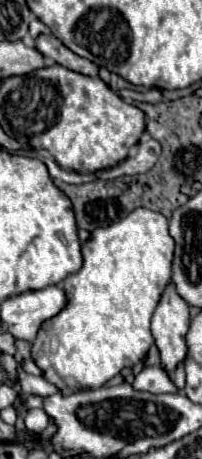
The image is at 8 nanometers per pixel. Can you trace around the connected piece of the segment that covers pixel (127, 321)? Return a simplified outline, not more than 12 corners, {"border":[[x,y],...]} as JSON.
{"border":[[139,207],[95,229],[33,361],[103,387],[153,345],[175,241]]}

